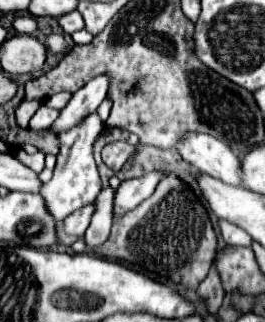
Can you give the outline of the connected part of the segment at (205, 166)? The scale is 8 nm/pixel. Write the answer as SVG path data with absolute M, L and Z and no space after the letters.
M183 133L177 151L181 159L191 163L197 171L209 173L229 185L241 185L241 177L237 177L239 157L215 137L205 133Z

